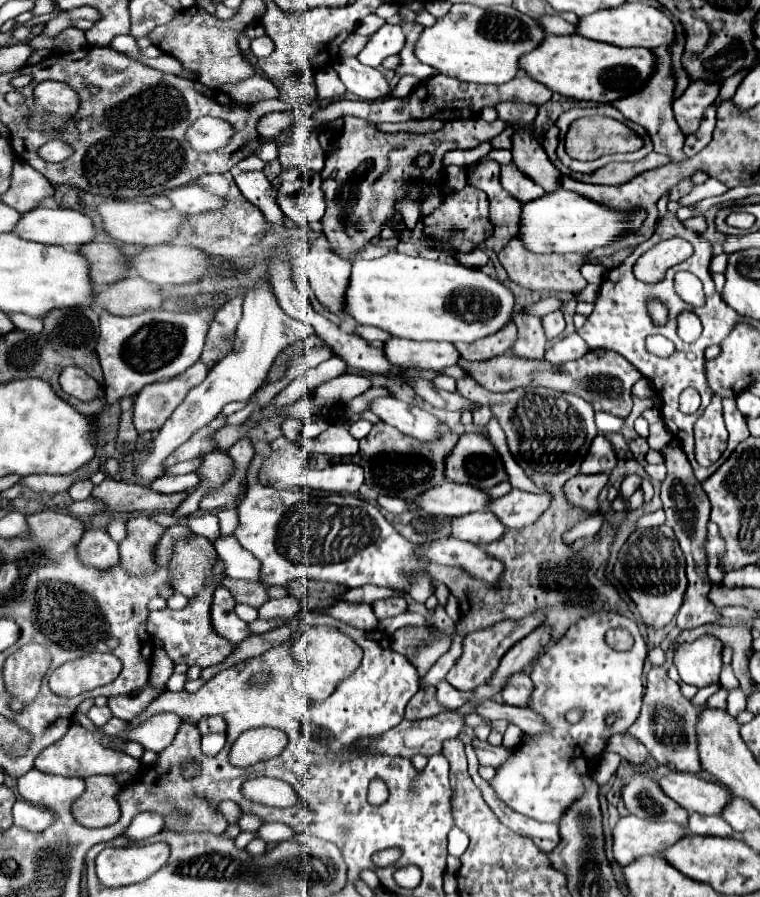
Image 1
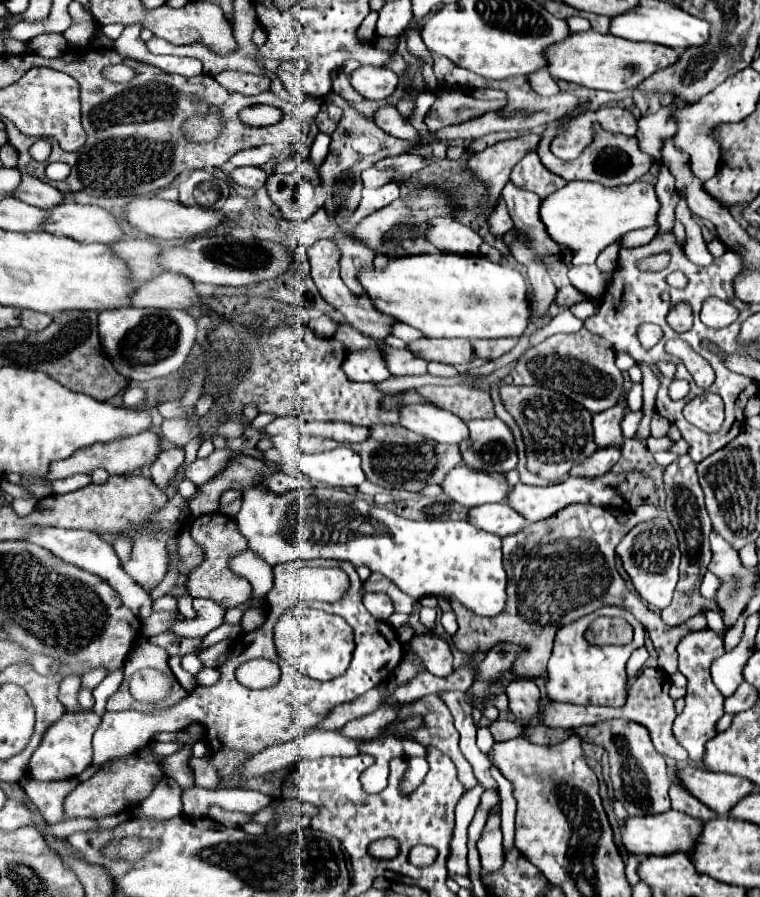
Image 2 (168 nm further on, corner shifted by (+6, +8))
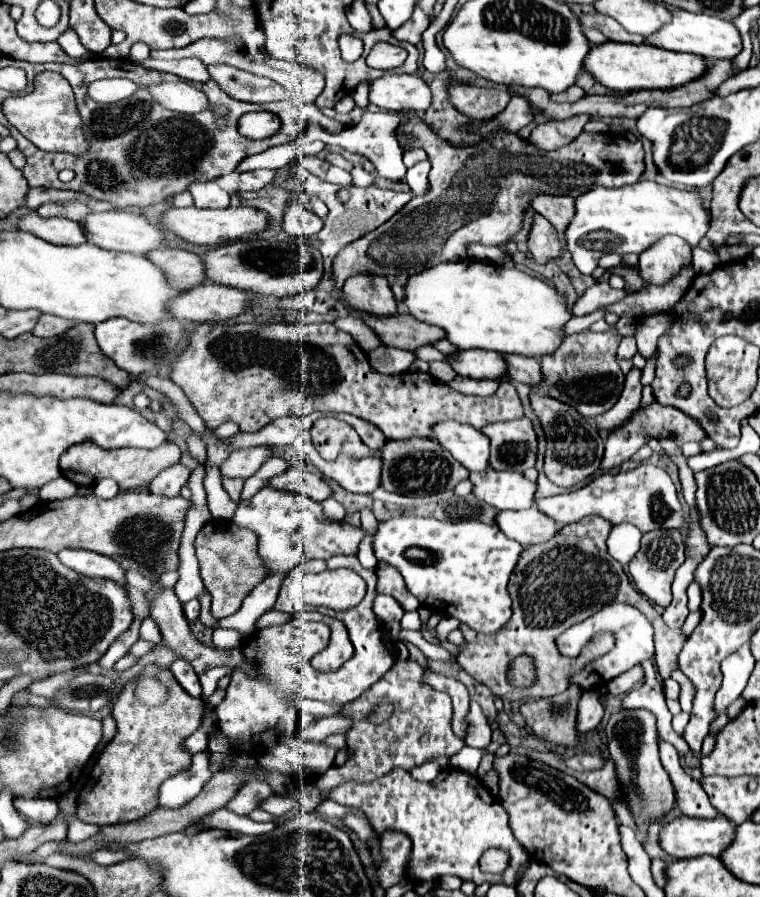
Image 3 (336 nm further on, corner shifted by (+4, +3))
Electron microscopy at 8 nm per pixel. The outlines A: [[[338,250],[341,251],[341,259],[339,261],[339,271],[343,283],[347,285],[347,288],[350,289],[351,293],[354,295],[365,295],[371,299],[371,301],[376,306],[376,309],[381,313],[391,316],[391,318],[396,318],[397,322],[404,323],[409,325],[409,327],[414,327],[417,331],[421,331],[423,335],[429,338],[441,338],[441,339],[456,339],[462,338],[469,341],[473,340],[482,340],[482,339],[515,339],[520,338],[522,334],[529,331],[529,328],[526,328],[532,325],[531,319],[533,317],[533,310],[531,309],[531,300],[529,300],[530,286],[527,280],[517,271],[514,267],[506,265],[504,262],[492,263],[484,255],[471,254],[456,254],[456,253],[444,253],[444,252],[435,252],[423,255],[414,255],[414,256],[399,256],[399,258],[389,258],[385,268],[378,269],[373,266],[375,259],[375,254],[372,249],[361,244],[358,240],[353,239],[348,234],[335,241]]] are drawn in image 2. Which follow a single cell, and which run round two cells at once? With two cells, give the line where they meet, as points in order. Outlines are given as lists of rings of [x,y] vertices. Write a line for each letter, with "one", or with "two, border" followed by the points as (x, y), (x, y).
A: two, border (372, 266), (362, 267), (357, 272), (356, 279), (365, 293)

